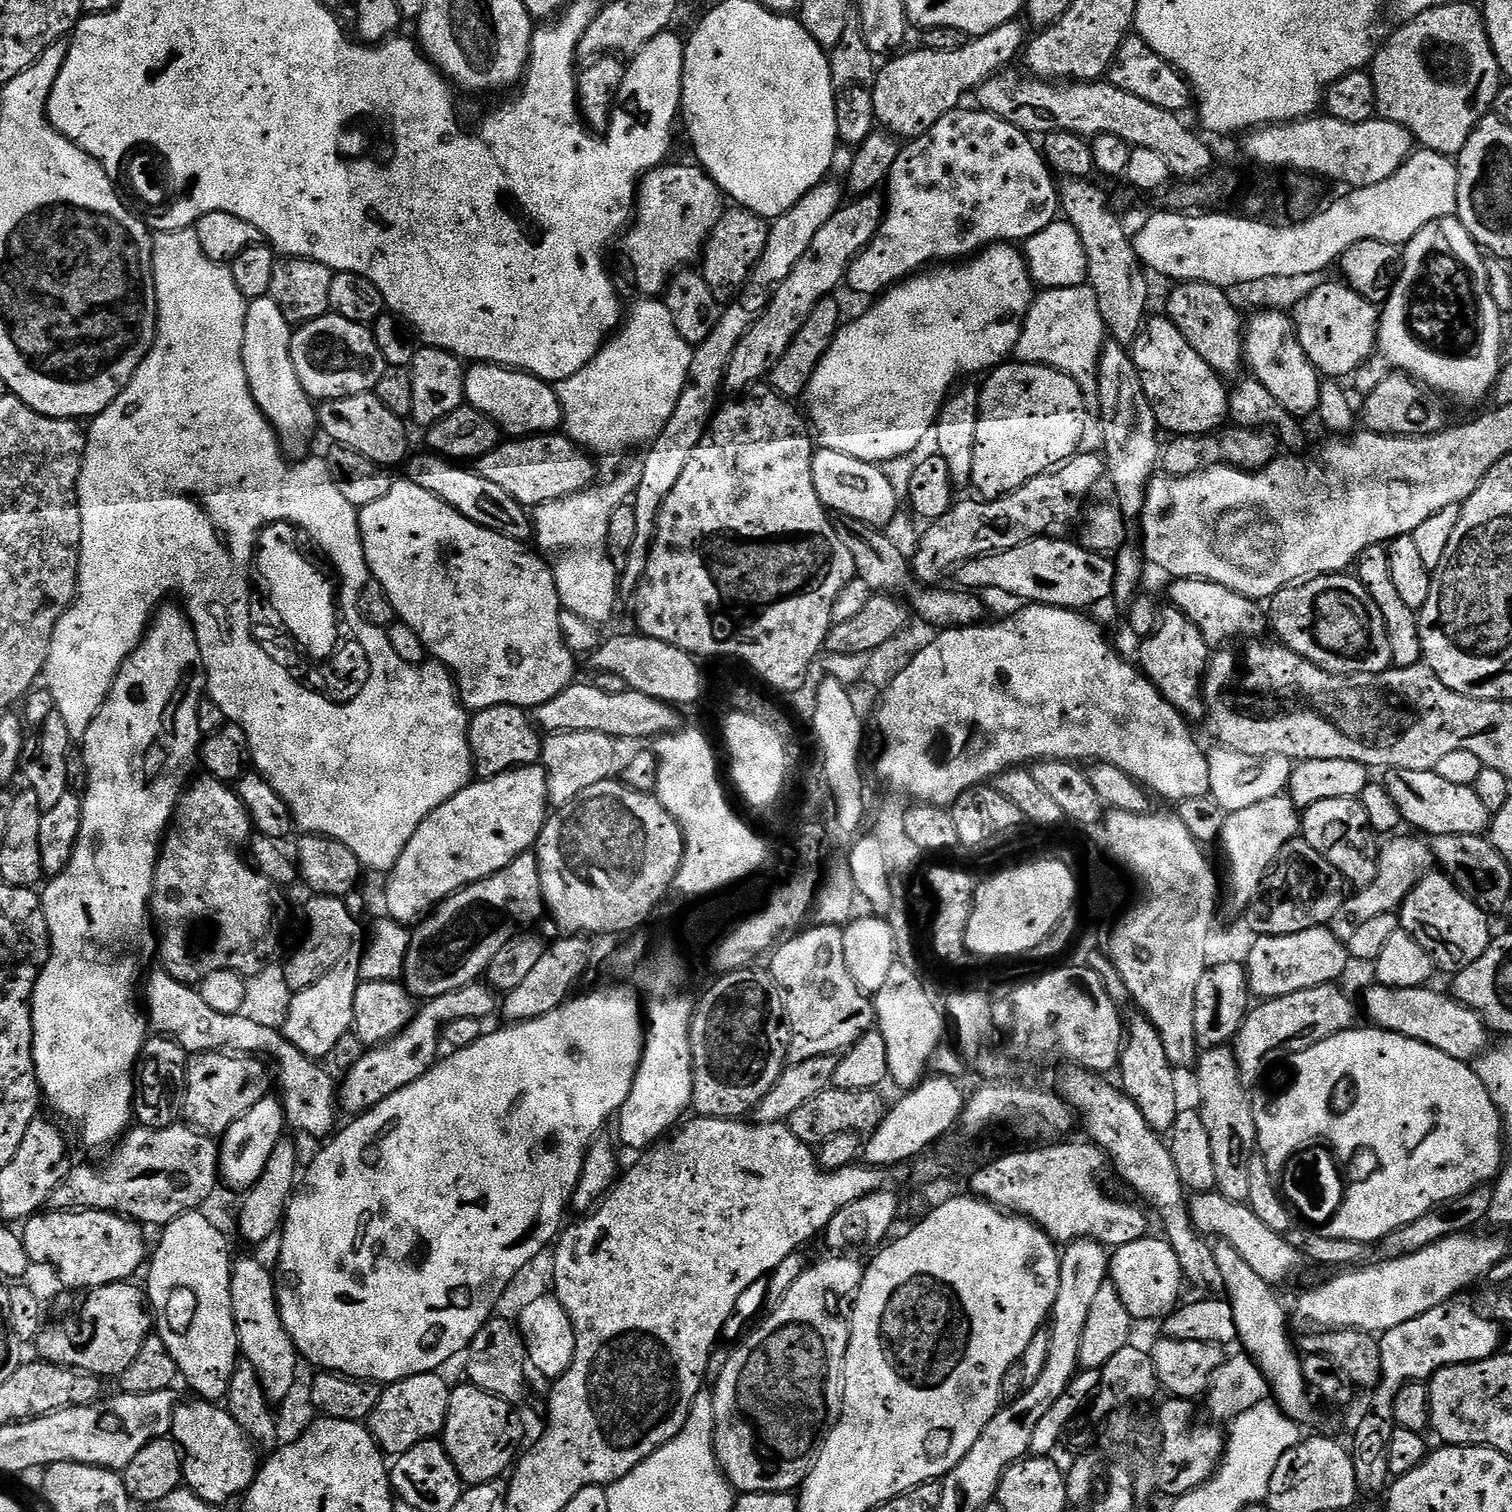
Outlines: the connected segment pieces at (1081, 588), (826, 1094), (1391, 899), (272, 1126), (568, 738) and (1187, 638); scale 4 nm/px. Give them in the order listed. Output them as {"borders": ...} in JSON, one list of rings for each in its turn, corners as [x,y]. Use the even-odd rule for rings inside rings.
{"borders":[[[[1055,535],[1039,536],[1014,550],[994,552],[990,556],[980,556],[976,560],[967,560],[955,569],[954,577],[961,589],[981,590],[980,588],[997,588],[1008,596],[1017,596],[1028,604],[1049,604],[1051,608],[1071,608],[1089,610],[1095,604],[1111,597],[1116,590],[1116,561],[1103,552],[1092,552],[1083,543],[1072,540],[1055,540]]],[[[829,1086],[822,1094],[814,1094],[810,1102],[798,1106],[786,1121],[788,1129],[803,1144],[819,1146],[838,1134],[854,1132],[871,1134],[884,1121],[886,1103],[876,1090],[842,1090]]],[[[1397,835],[1380,848],[1380,863],[1376,865],[1376,877],[1365,888],[1353,891],[1338,906],[1334,918],[1330,921],[1333,936],[1348,941],[1365,922],[1371,922],[1377,914],[1396,912],[1404,899],[1414,890],[1416,883],[1427,876],[1434,868],[1434,853],[1427,839],[1416,836]]],[[[269,1094],[250,1110],[250,1114],[242,1114],[230,1130],[219,1137],[220,1145],[220,1175],[227,1187],[235,1190],[247,1190],[262,1178],[262,1170],[266,1170],[266,1162],[270,1162],[270,1154],[274,1154],[274,1146],[285,1135],[286,1121],[284,1106],[275,1095]]],[[[561,732],[544,740],[542,767],[548,773],[548,799],[553,805],[563,806],[576,800],[582,790],[598,786],[609,779],[616,768],[617,741],[606,734],[593,732]]],[[[1174,606],[1161,611],[1155,632],[1139,641],[1140,660],[1138,667],[1147,676],[1159,692],[1180,711],[1181,716],[1189,721],[1203,721],[1206,716],[1206,705],[1202,695],[1204,673],[1208,670],[1210,645],[1200,633],[1200,627],[1186,614],[1182,614]]]]}

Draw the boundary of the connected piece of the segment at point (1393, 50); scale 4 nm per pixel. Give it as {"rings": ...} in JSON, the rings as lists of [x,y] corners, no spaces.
{"rings":[[[1450,2],[1446,6],[1438,6],[1426,10],[1422,14],[1418,14],[1413,20],[1401,23],[1401,28],[1392,36],[1392,41],[1388,45],[1381,47],[1376,55],[1372,58],[1370,65],[1370,75],[1374,82],[1374,94],[1376,95],[1376,110],[1379,119],[1389,120],[1390,122],[1398,122],[1398,126],[1402,126],[1406,130],[1410,130],[1413,141],[1421,149],[1429,152],[1437,152],[1449,158],[1459,157],[1462,146],[1466,146],[1466,142],[1470,138],[1470,134],[1480,124],[1485,116],[1493,111],[1496,99],[1502,87],[1502,73],[1500,71],[1500,63],[1492,49],[1492,43],[1488,37],[1488,31],[1484,25],[1484,14],[1479,7],[1476,8],[1472,4],[1456,4]]]}

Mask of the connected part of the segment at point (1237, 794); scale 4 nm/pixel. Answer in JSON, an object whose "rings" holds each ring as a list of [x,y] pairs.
{"rings":[[[1216,746],[1213,752],[1209,751],[1207,758],[1210,766],[1210,795],[1225,813],[1246,810],[1246,806],[1266,802],[1266,798],[1285,795],[1294,767],[1293,761],[1281,756],[1251,756],[1223,746]]]}

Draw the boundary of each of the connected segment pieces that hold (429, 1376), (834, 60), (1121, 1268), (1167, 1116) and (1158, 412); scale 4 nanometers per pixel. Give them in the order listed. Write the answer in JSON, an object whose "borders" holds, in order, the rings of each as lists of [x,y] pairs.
{"borders":[[[[439,1371],[414,1374],[410,1378],[394,1381],[381,1391],[378,1406],[374,1406],[368,1415],[366,1427],[385,1457],[406,1454],[406,1450],[418,1446],[423,1440],[431,1440],[443,1433],[452,1388],[440,1375]]],[[[853,18],[848,21],[846,34],[842,34],[842,42],[838,47],[831,49],[828,65],[834,86],[834,110],[838,118],[839,143],[859,146],[878,128],[874,114],[874,82],[878,60],[873,56],[870,46],[866,46],[859,19]]],[[[1145,1238],[1138,1242],[1126,1242],[1110,1256],[1110,1282],[1118,1290],[1118,1298],[1126,1305],[1133,1321],[1156,1320],[1168,1315],[1181,1299],[1180,1291],[1186,1288],[1182,1270],[1178,1266],[1178,1254],[1163,1238]]],[[[1137,1018],[1129,1023],[1126,1028],[1124,1050],[1120,1054],[1118,1069],[1119,1087],[1142,1110],[1142,1118],[1150,1122],[1150,1126],[1158,1133],[1171,1133],[1174,1118],[1182,1111],[1180,1096],[1176,1093],[1176,1076],[1172,1064],[1166,1058],[1166,1050],[1162,1047],[1162,1038],[1158,1038],[1158,1030],[1150,1021]]],[[[1167,318],[1149,319],[1144,325],[1144,330],[1130,348],[1134,362],[1140,371],[1142,386],[1146,390],[1146,398],[1150,398],[1150,406],[1154,410],[1156,420],[1165,433],[1176,436],[1205,436],[1207,432],[1215,432],[1225,427],[1229,419],[1228,410],[1229,389],[1224,389],[1225,381],[1196,351],[1186,338],[1174,326],[1174,322]]]]}

